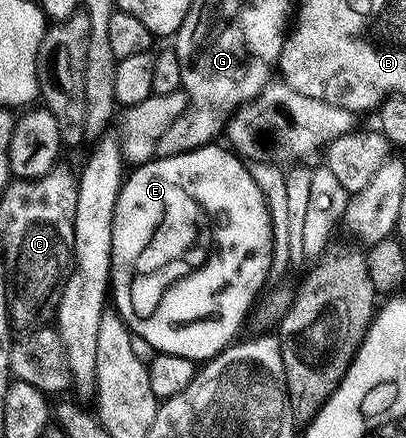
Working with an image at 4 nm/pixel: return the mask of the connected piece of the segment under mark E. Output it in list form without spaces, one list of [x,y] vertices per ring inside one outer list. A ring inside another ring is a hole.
[[[210,143],[187,151],[183,155],[174,157],[157,157],[146,163],[136,166],[126,176],[119,191],[119,199],[115,203],[115,219],[111,227],[111,305],[115,312],[125,321],[129,332],[135,336],[142,336],[158,353],[183,355],[183,359],[191,359],[204,363],[219,356],[228,345],[234,344],[241,324],[250,316],[257,296],[265,285],[265,280],[271,276],[273,268],[273,244],[275,242],[275,226],[269,221],[267,203],[259,187],[250,173],[250,166],[236,152],[230,151],[224,144]]]

